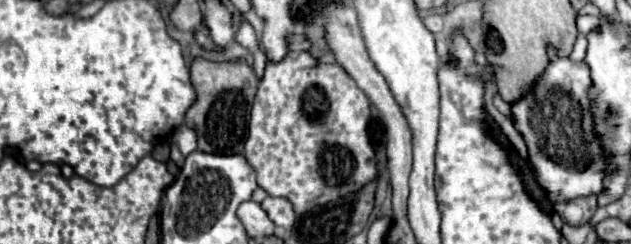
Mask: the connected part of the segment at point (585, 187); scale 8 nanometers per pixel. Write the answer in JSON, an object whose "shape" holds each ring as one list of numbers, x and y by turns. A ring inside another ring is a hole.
{"shape":[[548,45,548,59,550,59,550,63,548,63,546,71,528,87,528,91,526,91,518,101,514,101,514,103,510,105,510,109,512,109,512,119,514,119,512,125,514,125,514,129,522,135,522,139,524,139,524,143,526,143,526,147,528,147,528,163,534,167,534,177,536,177,538,185,546,191,550,203,566,203,566,201,572,201,572,199,578,199,578,197,586,197,586,195,600,195,600,193,604,191,606,165,608,165,608,159,610,159,610,157,606,155,606,149,602,147,602,143,598,143,598,135,594,135,592,99,588,97,588,91,590,91,590,69,586,67,584,61,572,61,570,57,560,57,560,55,556,53,556,49,550,47,550,45]]}

